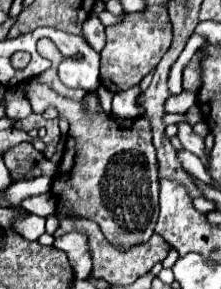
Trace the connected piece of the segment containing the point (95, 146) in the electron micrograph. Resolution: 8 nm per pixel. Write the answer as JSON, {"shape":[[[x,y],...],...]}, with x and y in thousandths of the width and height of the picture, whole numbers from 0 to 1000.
{"shape":[[[145,280],[118,301],[118,329],[154,391],[199,391],[217,370],[244,370],[262,405],[290,405],[317,426],[290,529],[226,647],[226,668],[253,682],[244,744],[290,758],[299,744],[344,737],[434,765],[498,848],[534,855],[543,869],[670,834],[715,765],[724,661],[706,612],[715,557],[670,412],[516,412],[480,391],[389,398],[362,349],[271,336],[172,280]]]}

